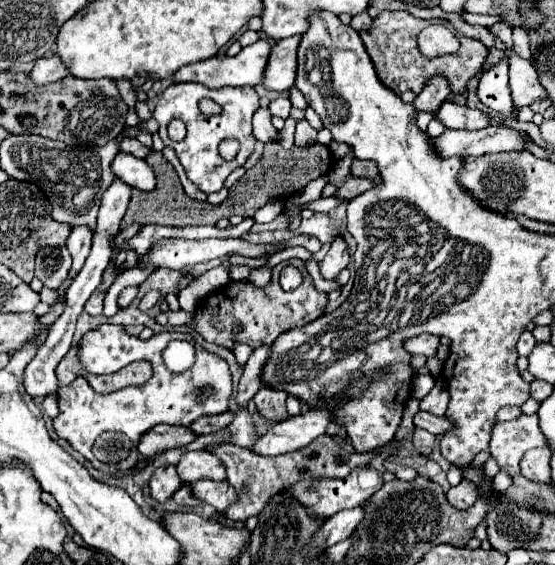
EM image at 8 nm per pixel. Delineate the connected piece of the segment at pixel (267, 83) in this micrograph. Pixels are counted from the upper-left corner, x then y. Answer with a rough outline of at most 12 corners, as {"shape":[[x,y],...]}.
{"shape":[[301,37],[277,41],[263,87],[287,91],[295,85]]}

